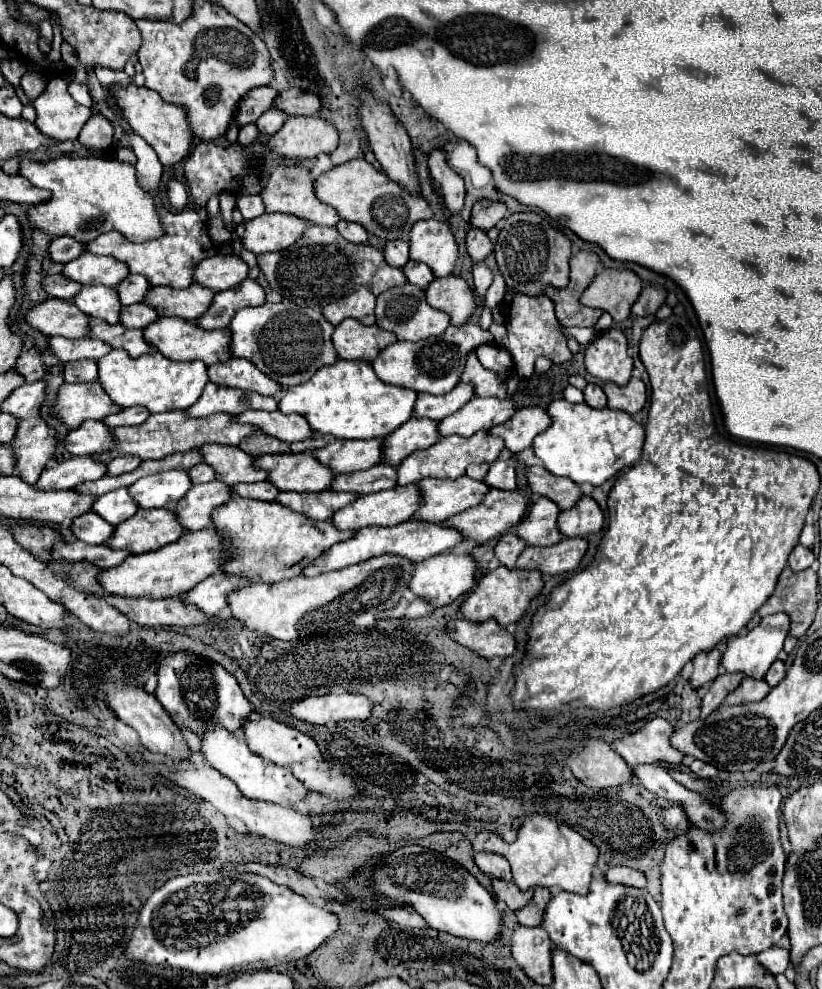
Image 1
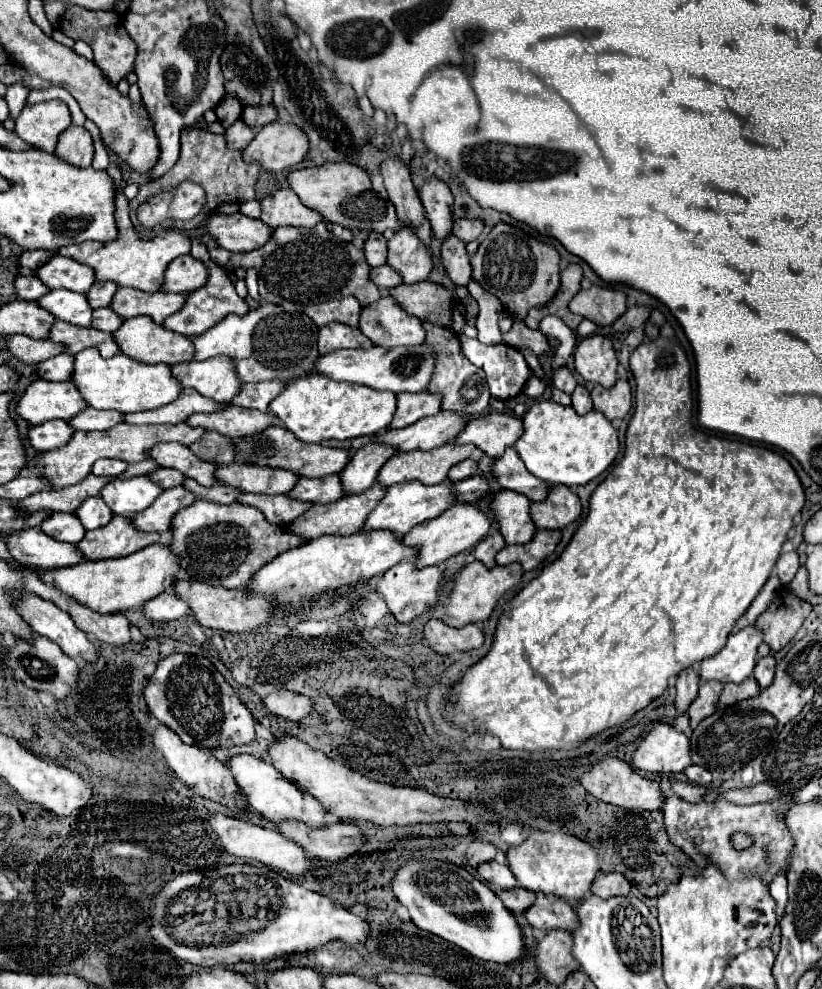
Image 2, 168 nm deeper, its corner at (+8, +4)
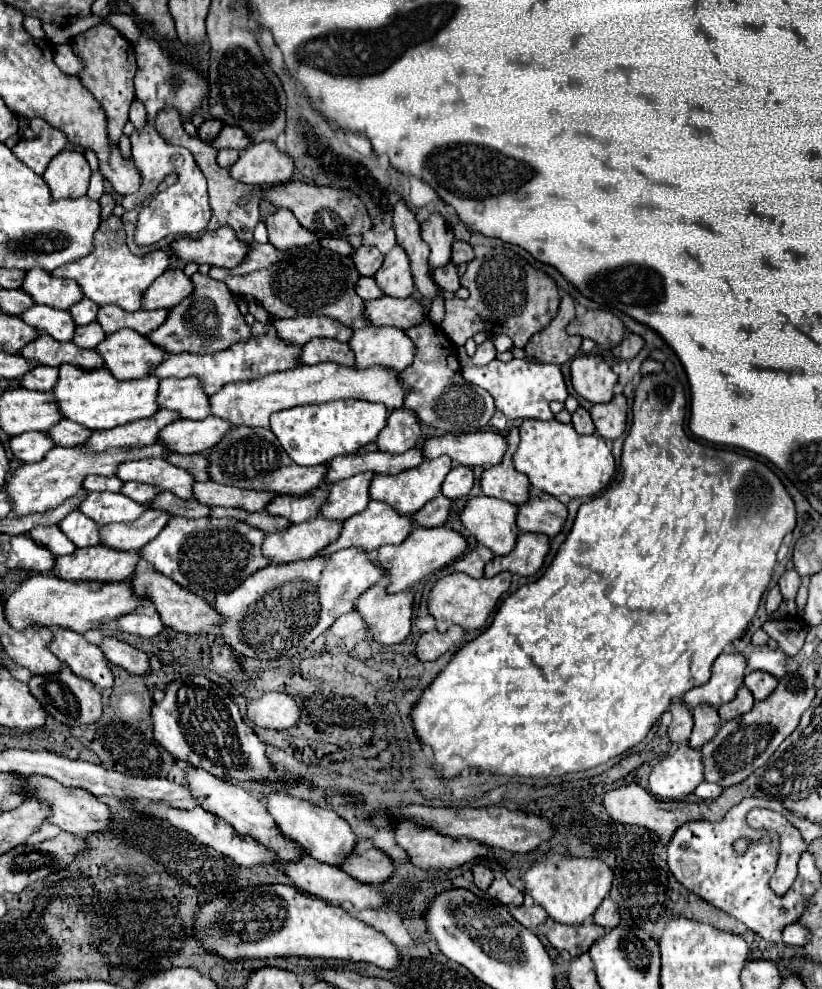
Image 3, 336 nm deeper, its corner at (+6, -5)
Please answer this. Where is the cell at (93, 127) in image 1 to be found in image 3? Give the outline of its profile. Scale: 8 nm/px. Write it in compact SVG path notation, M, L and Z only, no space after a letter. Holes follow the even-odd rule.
M60 152L48 164L44 172L44 182L50 188L54 200L58 198L80 198L88 190L90 166L80 152Z

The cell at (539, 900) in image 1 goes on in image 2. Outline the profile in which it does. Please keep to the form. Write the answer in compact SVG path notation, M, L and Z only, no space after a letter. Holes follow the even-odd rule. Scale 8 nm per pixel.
M536 893L536 901L522 915L532 927L542 929L542 931L548 931L548 929L570 931L574 929L574 925L578 925L574 921L572 905L566 899L556 897L556 895Z

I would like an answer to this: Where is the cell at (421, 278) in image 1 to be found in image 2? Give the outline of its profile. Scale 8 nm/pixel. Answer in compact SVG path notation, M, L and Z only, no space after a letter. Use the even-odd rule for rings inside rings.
M390 265L374 267L374 269L370 271L370 279L372 279L378 287L388 287L388 289L392 289L392 287L396 287L396 285L402 283L402 275L400 275L396 269L392 269Z

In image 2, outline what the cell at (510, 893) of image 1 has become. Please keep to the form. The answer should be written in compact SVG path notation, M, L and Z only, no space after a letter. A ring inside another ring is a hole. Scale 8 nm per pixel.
M520 887L502 889L502 891L498 891L498 897L512 913L522 913L522 911L526 911L526 907L530 907L534 903L534 893L528 889L520 889Z

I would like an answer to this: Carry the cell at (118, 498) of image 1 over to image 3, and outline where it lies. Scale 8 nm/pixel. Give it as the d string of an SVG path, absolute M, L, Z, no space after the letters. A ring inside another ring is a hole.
M70 512L64 520L58 522L58 528L68 536L70 542L74 542L76 548L88 548L98 544L98 528L96 522L88 522L84 514Z

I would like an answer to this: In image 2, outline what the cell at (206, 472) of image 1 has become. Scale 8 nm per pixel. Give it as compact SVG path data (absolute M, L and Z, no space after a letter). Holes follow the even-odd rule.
M168 467L158 469L158 473L152 473L150 477L154 477L154 481L158 481L158 485L162 485L164 489L178 487L178 485L182 485L184 479L186 479L184 473L180 473L178 469L168 469Z

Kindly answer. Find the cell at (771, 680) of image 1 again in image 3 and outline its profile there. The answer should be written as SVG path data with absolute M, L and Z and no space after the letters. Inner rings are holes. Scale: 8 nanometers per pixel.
M748 674L744 678L744 686L752 692L754 700L764 700L772 694L772 690L776 688L778 680L772 678L772 674Z

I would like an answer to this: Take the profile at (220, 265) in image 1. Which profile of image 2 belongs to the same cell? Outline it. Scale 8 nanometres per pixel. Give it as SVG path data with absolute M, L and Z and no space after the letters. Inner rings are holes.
M192 255L176 257L170 263L170 269L166 271L166 285L162 291L172 293L190 293L206 285L208 281L208 269L202 265L202 261L194 259Z

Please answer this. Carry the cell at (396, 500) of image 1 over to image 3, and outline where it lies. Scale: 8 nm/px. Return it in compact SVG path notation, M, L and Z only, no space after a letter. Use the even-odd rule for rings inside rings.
M312 518L302 524L290 524L286 530L278 534L268 534L264 538L262 554L274 564L290 564L296 560L306 560L316 556L316 550L322 550L328 542L332 542L332 538L336 538L336 530L340 530L340 526L332 526L332 522L324 522L324 518Z

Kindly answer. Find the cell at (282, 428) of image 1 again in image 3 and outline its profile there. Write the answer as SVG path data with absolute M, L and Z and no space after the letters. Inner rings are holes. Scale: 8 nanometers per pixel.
M204 418L196 422L174 420L158 432L158 444L166 446L174 454L204 454L230 430L220 418Z

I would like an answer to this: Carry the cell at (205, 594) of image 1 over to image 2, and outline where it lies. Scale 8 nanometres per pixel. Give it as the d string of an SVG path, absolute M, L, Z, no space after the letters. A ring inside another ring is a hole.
M166 591L166 593L160 593L158 597L150 599L146 605L144 605L144 611L146 611L146 617L152 619L152 621L172 621L172 619L178 619L186 613L190 613L190 607L184 599L176 597L174 591Z

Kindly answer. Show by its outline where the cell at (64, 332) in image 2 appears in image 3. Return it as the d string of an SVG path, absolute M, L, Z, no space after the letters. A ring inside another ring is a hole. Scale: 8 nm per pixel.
M40 334L36 340L26 344L18 354L26 360L36 360L42 366L60 366L66 362L86 370L102 366L102 358L94 350L78 348L72 342L52 342L46 334Z

